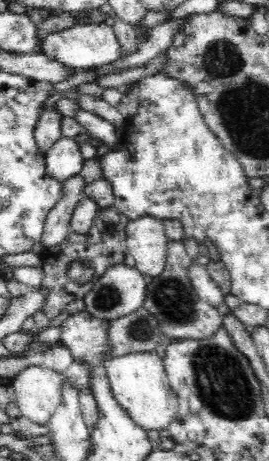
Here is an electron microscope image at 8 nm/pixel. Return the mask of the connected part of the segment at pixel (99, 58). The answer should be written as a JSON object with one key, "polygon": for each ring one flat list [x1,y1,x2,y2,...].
{"polygon":[[109,21,76,24,62,31,47,33,41,43,41,49,48,58,76,70,99,68,124,57,124,51,121,51,121,44,118,43]]}

